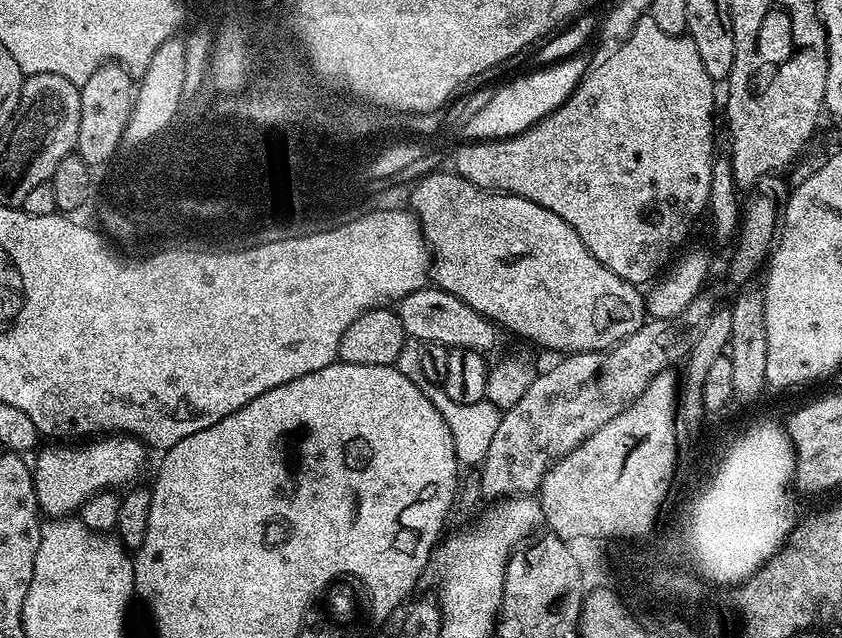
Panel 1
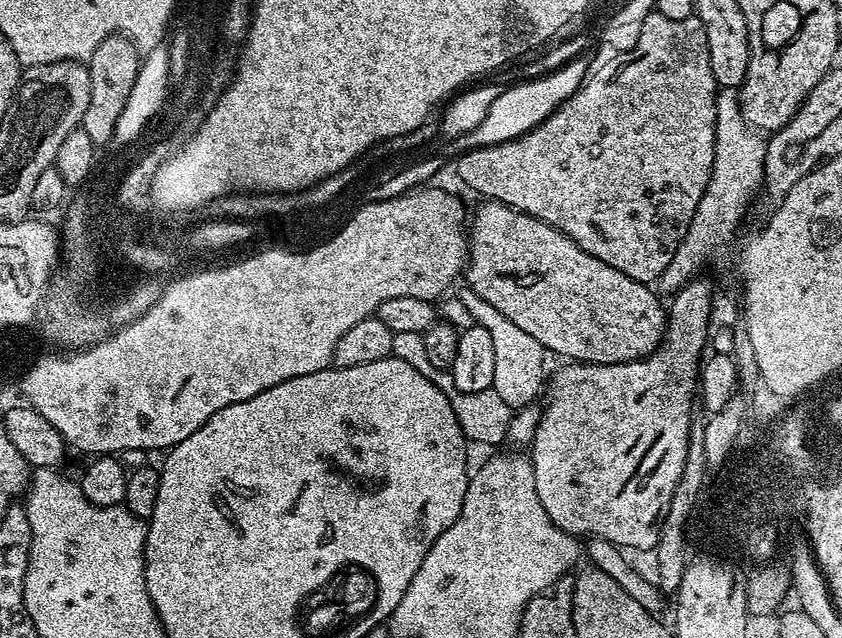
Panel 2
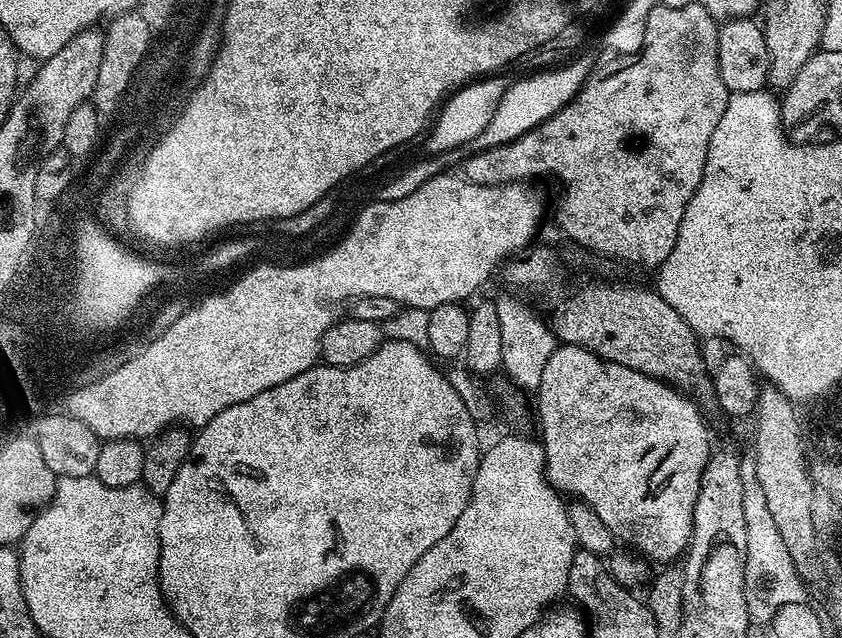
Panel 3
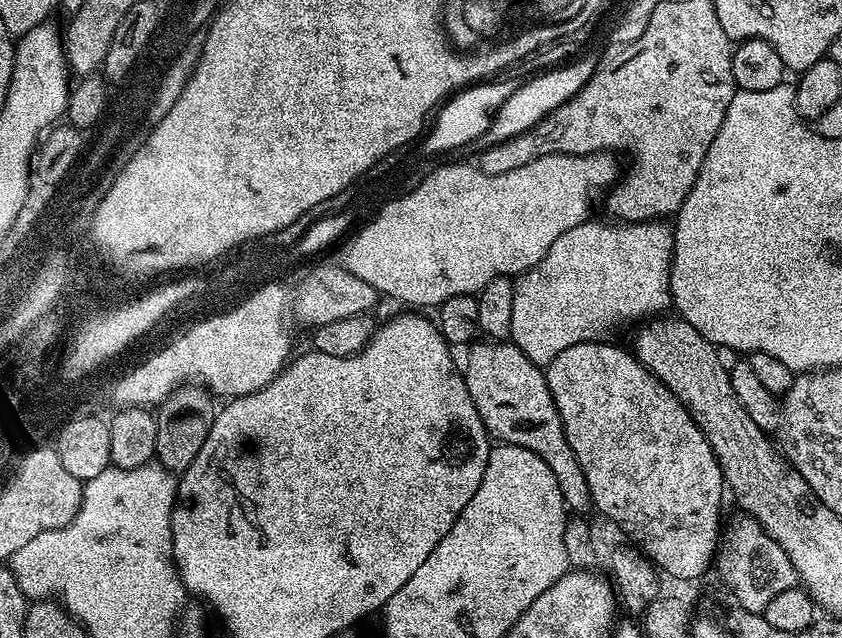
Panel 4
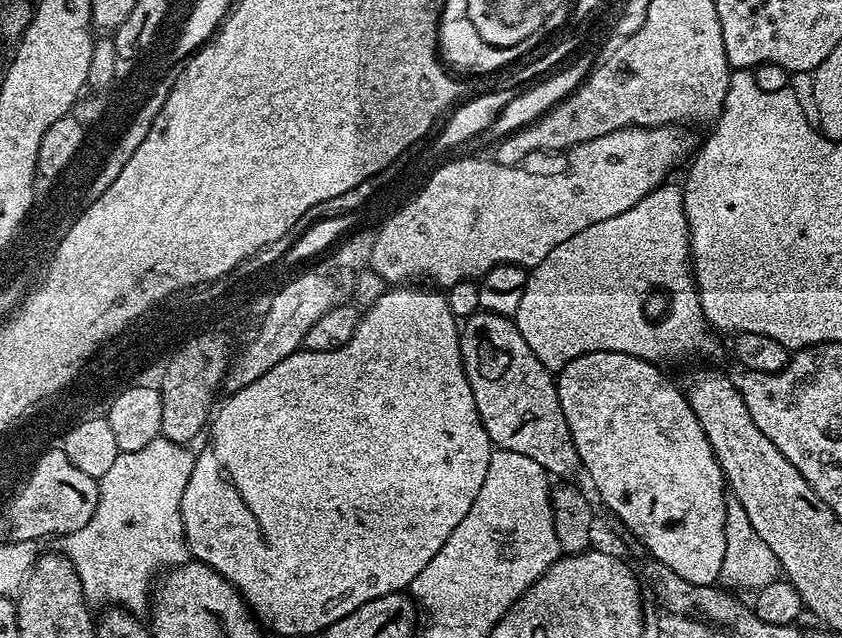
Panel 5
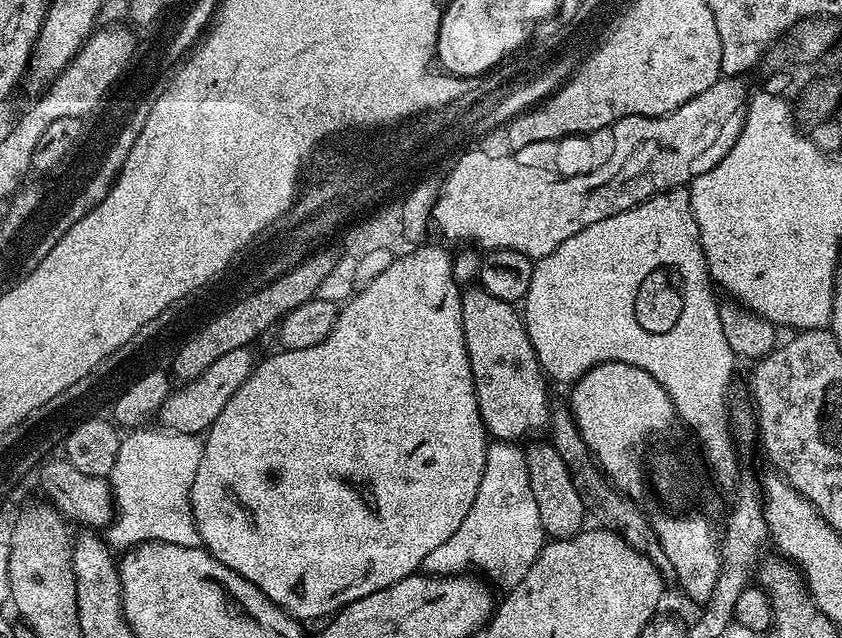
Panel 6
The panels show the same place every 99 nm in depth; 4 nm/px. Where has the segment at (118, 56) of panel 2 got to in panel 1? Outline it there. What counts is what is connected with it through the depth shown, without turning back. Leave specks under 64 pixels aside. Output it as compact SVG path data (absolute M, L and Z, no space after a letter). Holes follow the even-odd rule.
M109 62L103 64L86 82L79 85L81 94L81 121L78 122L78 138L75 155L81 156L89 166L104 164L108 159L115 157L119 150L119 144L123 140L123 132L128 124L133 123L132 108L134 101L134 77L132 73L124 69L123 64Z

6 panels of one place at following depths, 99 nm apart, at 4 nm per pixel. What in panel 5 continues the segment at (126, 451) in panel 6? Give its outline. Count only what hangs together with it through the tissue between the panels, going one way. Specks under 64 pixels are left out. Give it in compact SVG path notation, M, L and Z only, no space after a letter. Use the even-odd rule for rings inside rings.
M159 435L155 440L147 442L142 450L120 452L118 458L114 458L110 470L99 477L100 493L94 518L90 518L90 522L86 522L82 530L74 530L62 540L63 555L74 566L82 582L84 599L89 605L97 606L96 604L106 602L104 605L119 606L132 614L140 614L143 608L145 611L149 607L150 589L157 573L174 568L177 564L189 563L190 553L184 537L180 507L186 482L190 482L190 474L196 461L191 450L191 447L175 444L164 435Z

